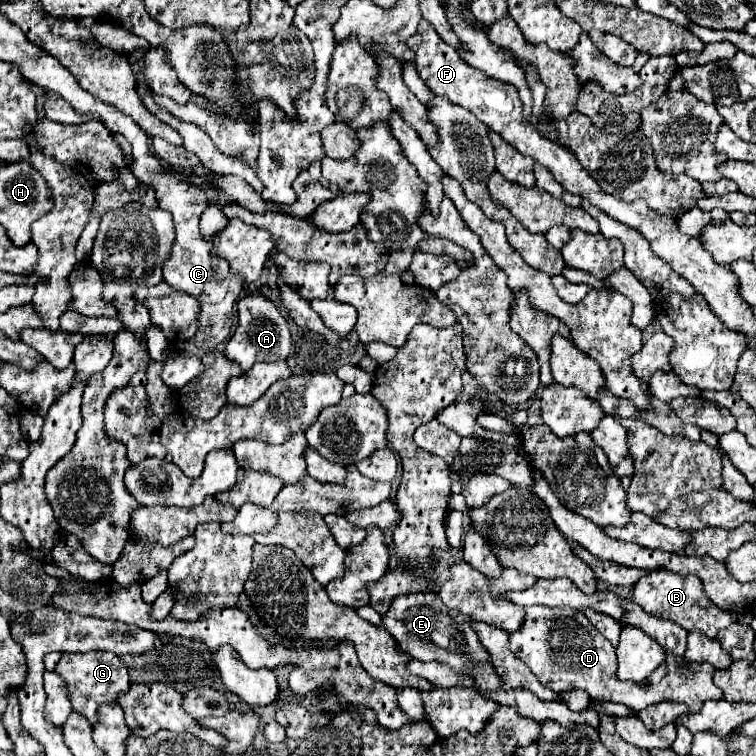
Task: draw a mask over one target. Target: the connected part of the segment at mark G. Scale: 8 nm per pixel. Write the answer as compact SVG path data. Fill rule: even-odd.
M93 651L93 653L63 653L61 661L55 667L55 673L59 673L65 679L67 685L67 697L73 705L73 711L81 717L85 717L91 725L97 723L97 711L99 705L115 705L117 697L125 691L129 691L129 675L125 663L115 653L105 651Z

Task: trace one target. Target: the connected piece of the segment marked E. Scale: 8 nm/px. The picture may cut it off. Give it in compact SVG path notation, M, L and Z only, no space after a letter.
M433 591L427 593L415 593L415 595L399 595L395 597L391 609L383 617L385 629L397 639L399 647L409 655L409 659L417 661L439 661L453 671L461 671L463 675L473 675L475 689L481 693L493 693L501 691L503 683L497 679L497 673L485 659L491 659L485 647L479 641L477 631L471 627L473 619L469 615L461 615L461 611L453 611L441 603L439 595Z

